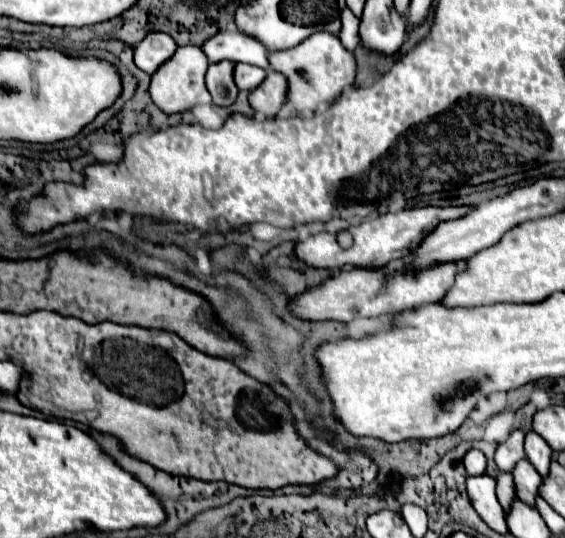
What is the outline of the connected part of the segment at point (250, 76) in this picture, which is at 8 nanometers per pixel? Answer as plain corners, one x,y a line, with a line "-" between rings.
236,64
234,66
234,82
238,90
254,90
266,76
266,70
250,64

